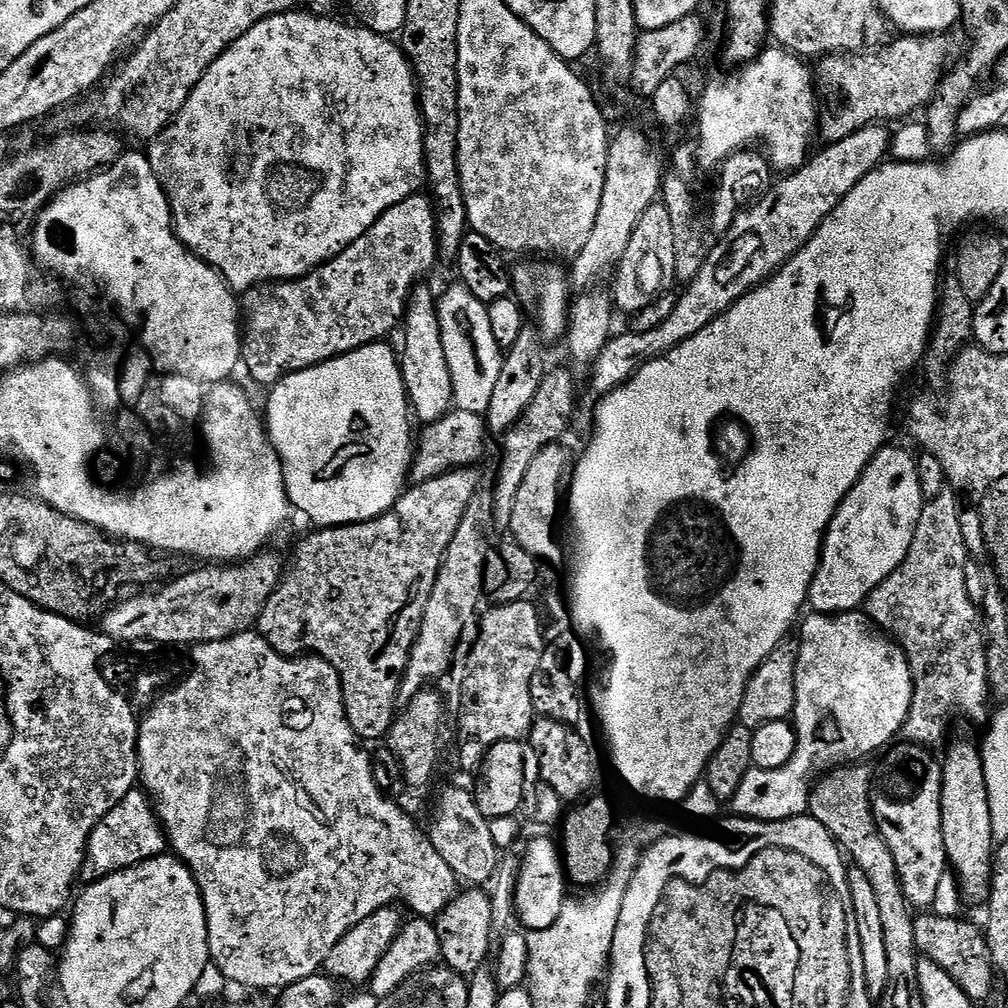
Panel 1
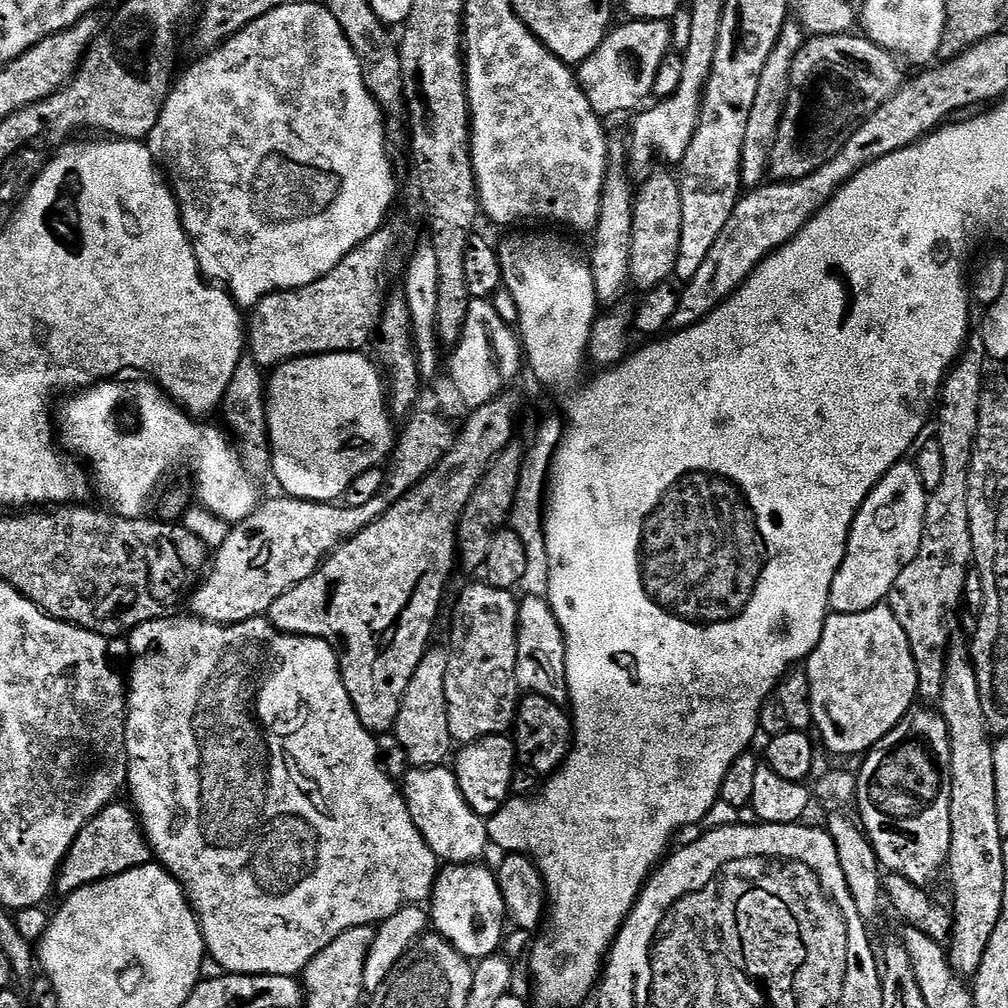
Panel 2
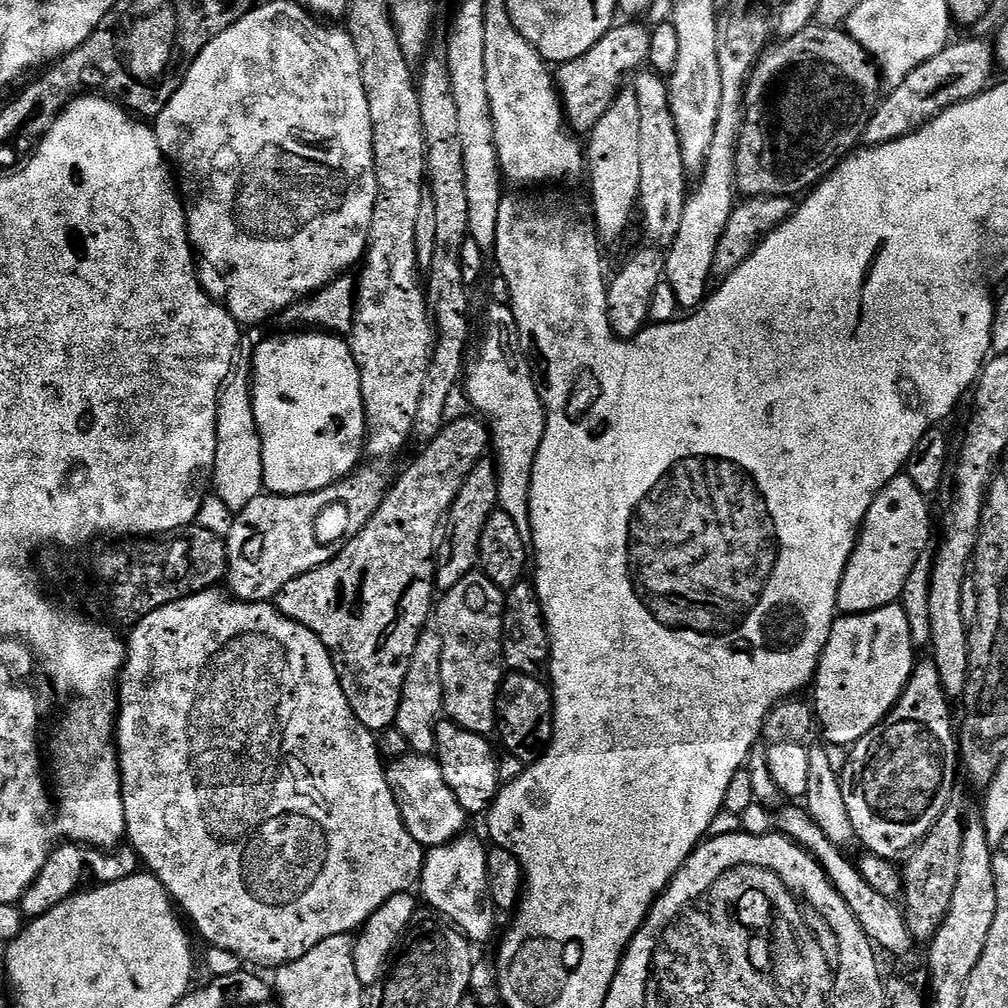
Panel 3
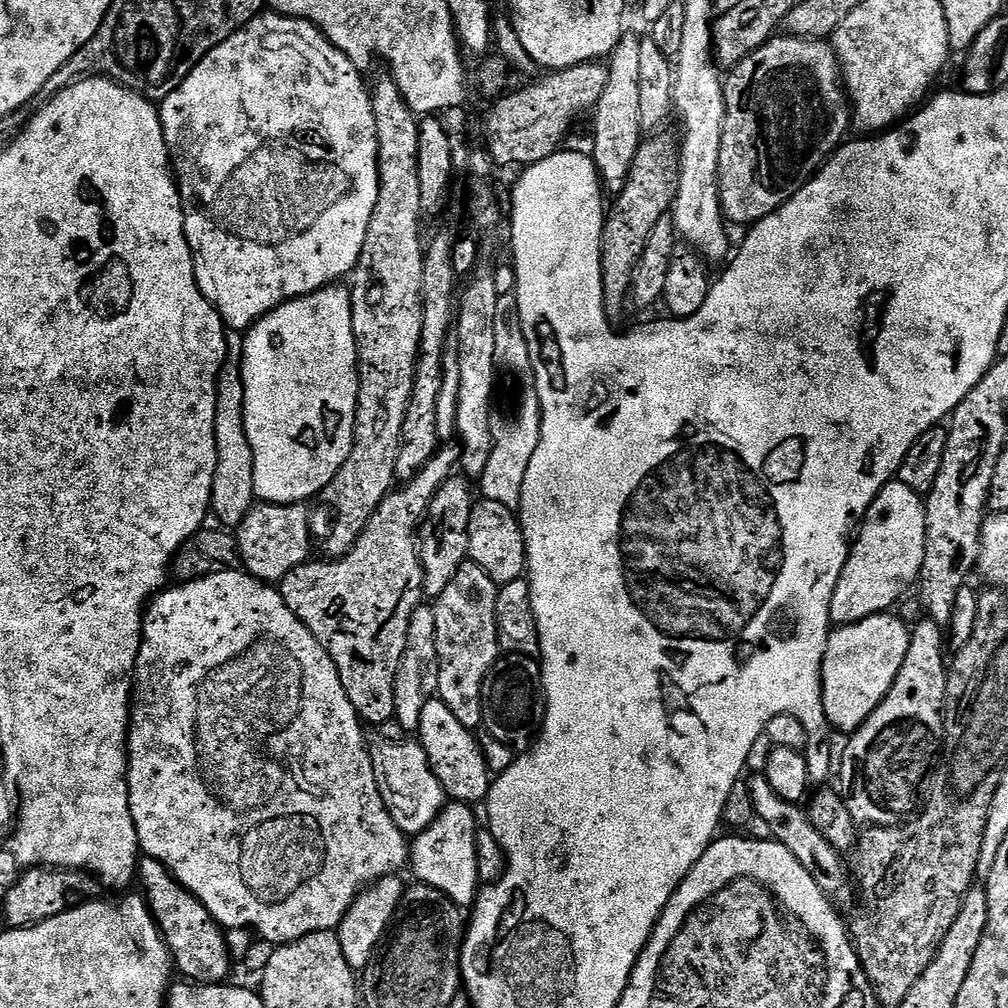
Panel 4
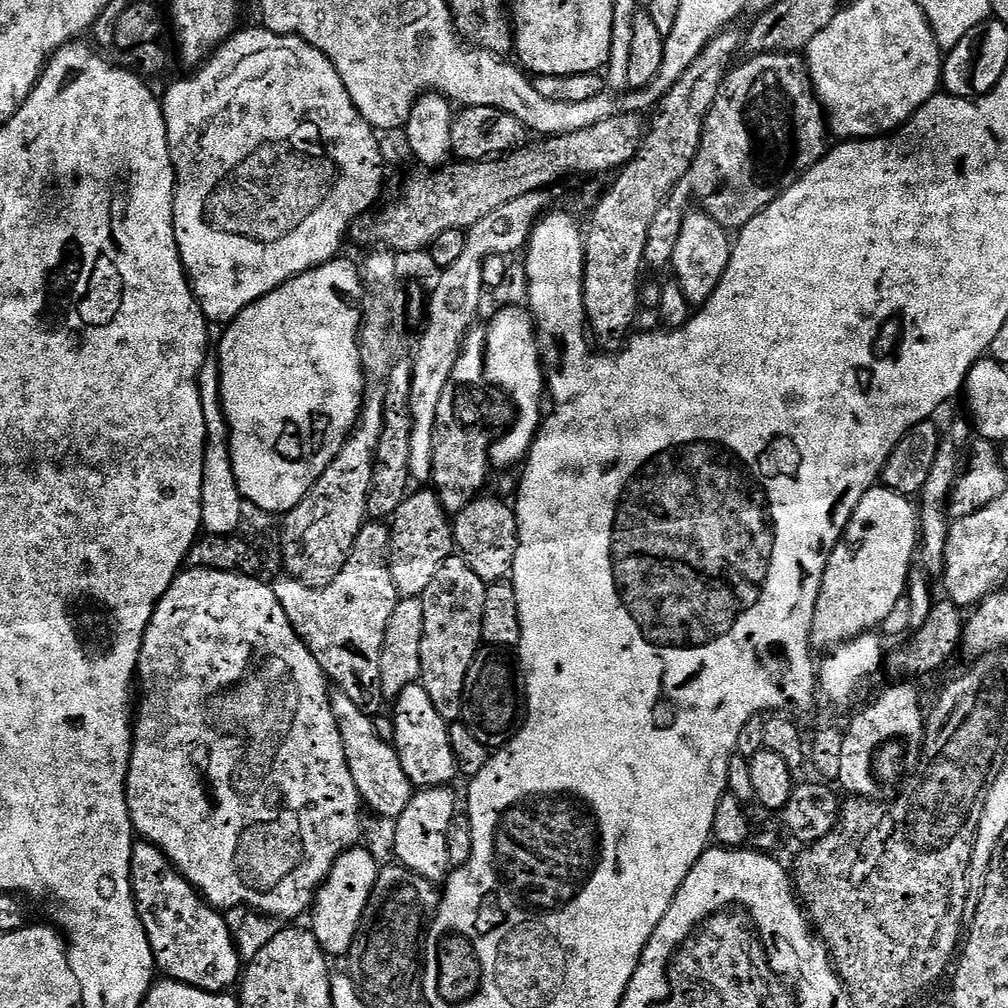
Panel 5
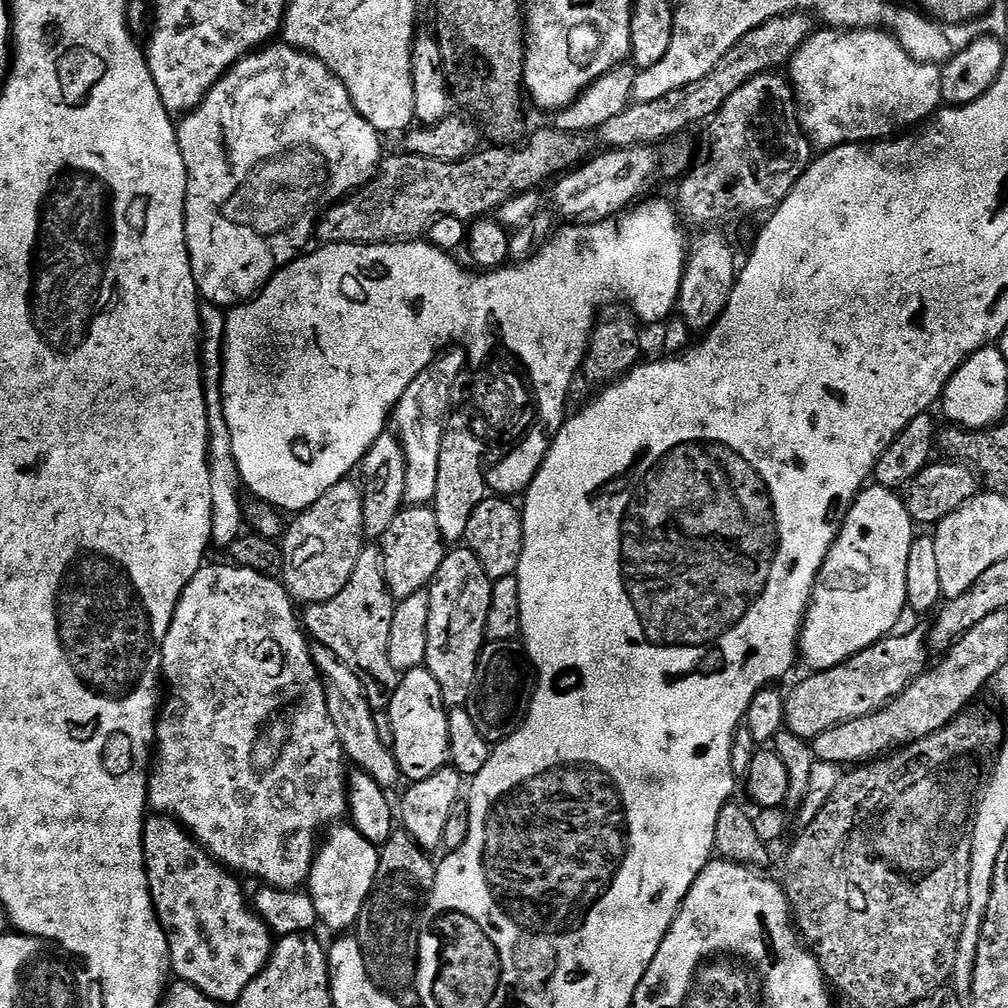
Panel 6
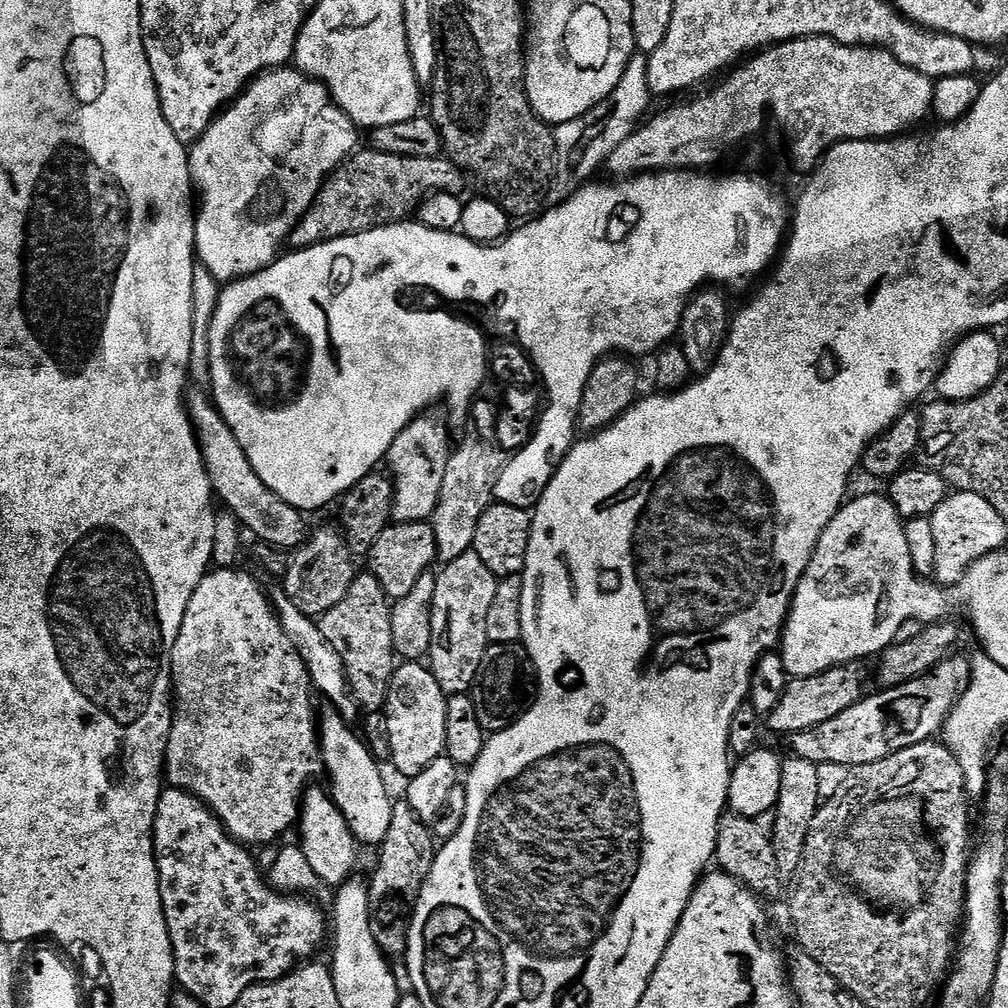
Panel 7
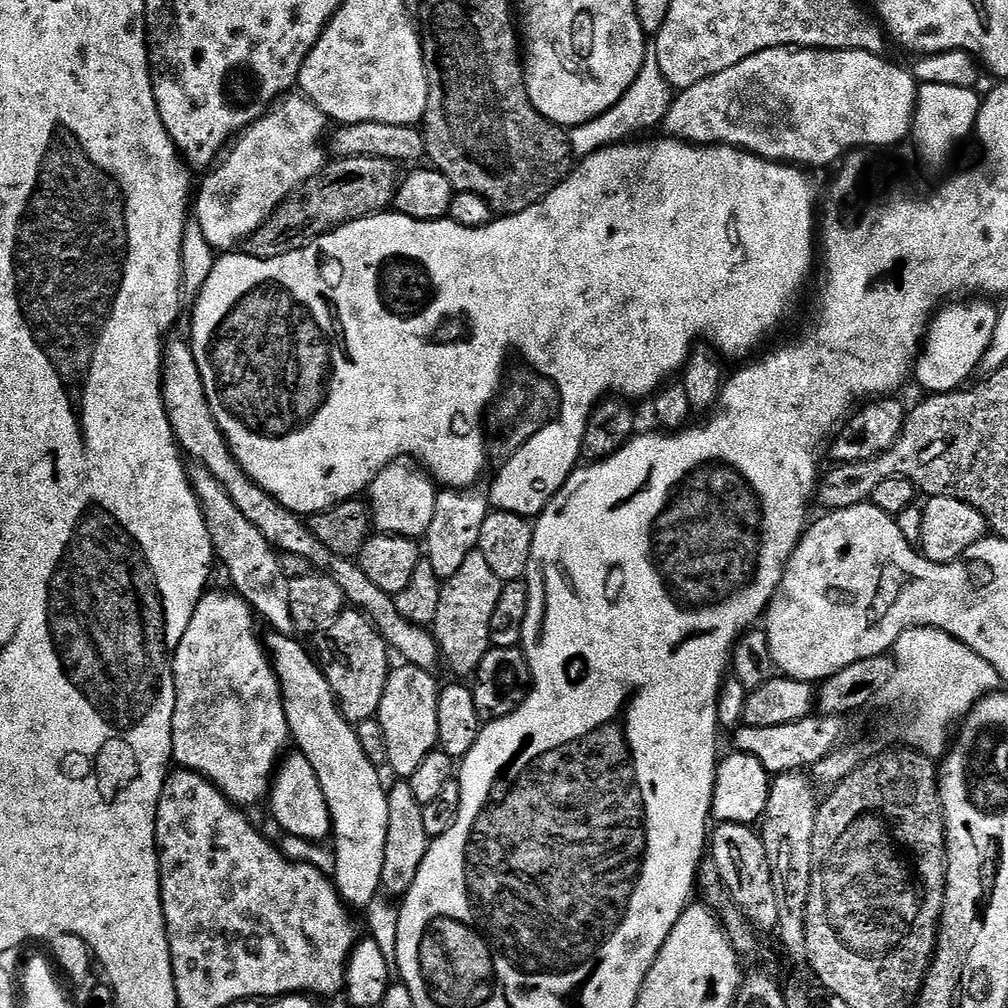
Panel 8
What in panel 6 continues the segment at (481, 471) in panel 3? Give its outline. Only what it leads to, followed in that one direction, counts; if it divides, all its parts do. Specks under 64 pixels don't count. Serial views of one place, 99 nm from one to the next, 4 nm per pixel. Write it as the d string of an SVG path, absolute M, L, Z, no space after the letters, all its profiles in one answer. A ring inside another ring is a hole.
M411 507L400 509L398 518L390 522L390 530L378 541L380 557L384 559L384 580L393 601L399 602L410 598L410 594L425 591L438 574L446 555L446 545L442 530L438 530L438 518L435 507Z

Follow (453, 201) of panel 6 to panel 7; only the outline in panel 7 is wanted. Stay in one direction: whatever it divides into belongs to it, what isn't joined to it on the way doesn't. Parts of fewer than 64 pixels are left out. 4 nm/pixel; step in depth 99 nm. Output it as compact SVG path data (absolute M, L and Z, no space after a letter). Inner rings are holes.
M357 151L324 181L310 210L292 231L293 249L313 248L327 240L407 221L411 217L408 215L411 212L413 215L422 201L434 192L463 193L465 173L447 157L402 158L398 154L367 151Z

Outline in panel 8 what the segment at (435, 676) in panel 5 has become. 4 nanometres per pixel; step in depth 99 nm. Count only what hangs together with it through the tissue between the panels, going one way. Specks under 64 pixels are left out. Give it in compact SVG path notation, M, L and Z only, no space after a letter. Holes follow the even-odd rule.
M479 550L466 554L466 562L462 562L458 574L443 581L438 614L430 631L440 646L441 657L460 675L457 677L471 677L492 647L490 618L494 614L494 606L498 606L498 594L502 594L504 586L505 583L490 570L485 555Z

